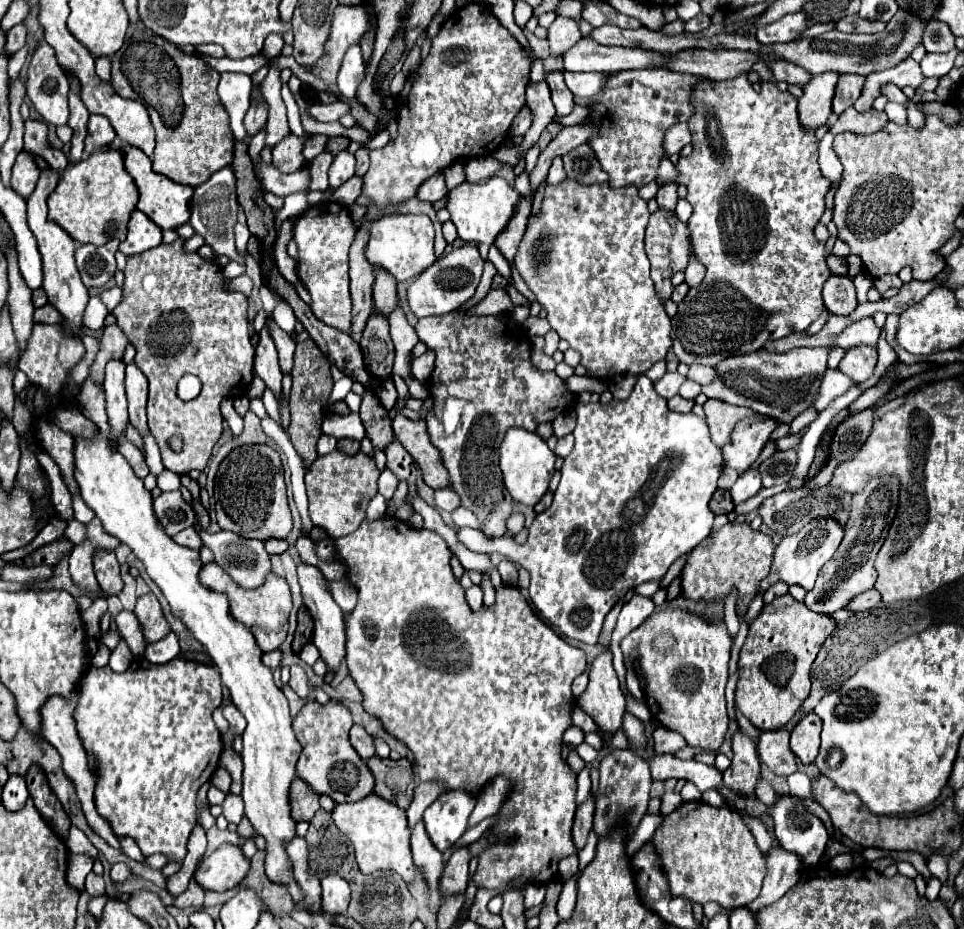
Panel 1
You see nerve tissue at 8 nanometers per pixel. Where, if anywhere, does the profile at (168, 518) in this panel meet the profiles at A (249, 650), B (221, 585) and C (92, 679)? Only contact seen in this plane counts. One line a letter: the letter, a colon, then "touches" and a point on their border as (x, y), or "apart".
A: touches (158, 520)
B: apart
C: apart

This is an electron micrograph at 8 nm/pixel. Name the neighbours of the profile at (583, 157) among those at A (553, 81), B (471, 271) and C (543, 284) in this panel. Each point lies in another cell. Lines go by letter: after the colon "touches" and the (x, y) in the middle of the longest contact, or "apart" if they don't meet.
A: apart
B: apart
C: touches (586, 184)

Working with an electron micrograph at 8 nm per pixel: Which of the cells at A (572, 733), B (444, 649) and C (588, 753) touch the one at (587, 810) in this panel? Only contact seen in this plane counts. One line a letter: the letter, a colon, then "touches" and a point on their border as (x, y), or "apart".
A: apart
B: touches (571, 831)
C: apart

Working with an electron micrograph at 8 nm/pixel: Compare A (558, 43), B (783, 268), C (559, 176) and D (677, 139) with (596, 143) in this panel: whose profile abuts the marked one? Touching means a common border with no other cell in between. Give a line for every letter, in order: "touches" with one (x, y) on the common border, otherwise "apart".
A: apart
B: touches (690, 101)
C: apart
D: touches (664, 135)

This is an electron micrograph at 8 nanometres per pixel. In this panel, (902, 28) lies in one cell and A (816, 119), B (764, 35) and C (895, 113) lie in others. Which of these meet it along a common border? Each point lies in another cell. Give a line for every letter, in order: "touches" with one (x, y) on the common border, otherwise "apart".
A: touches (826, 71)
B: touches (779, 43)
C: apart

